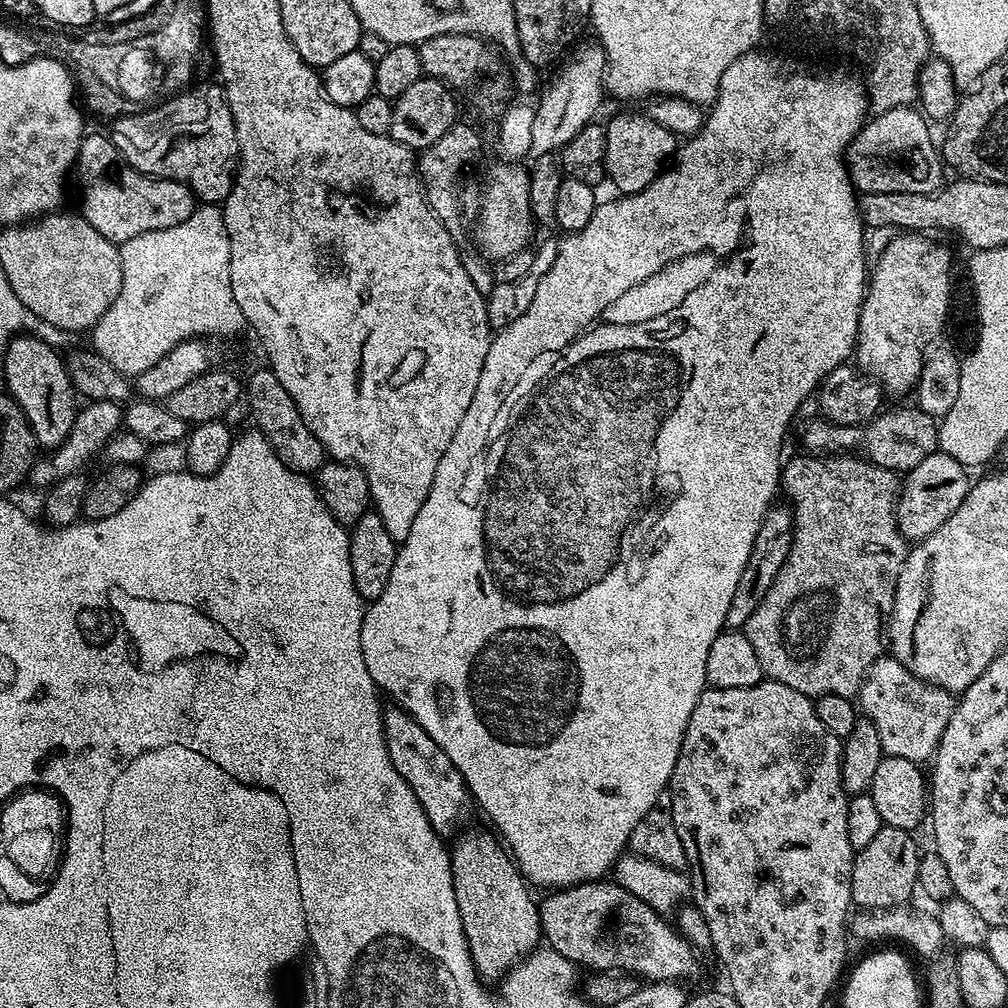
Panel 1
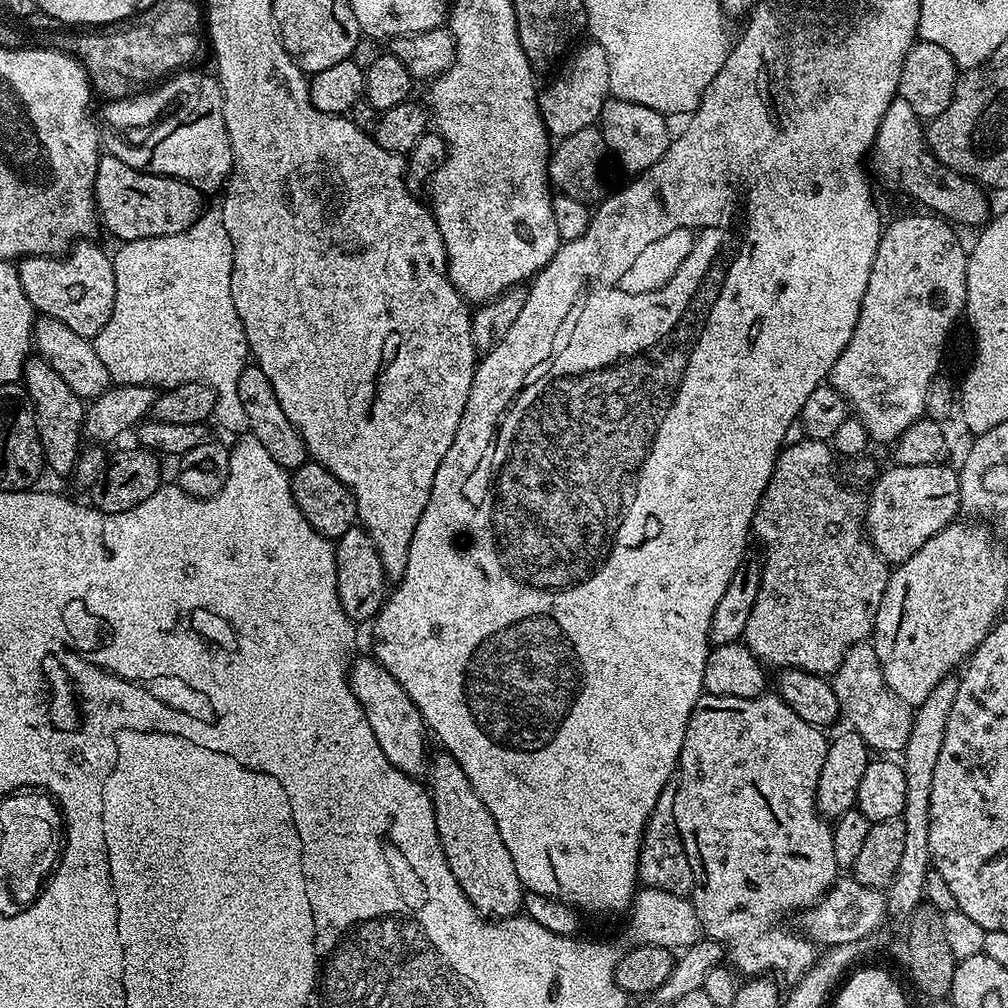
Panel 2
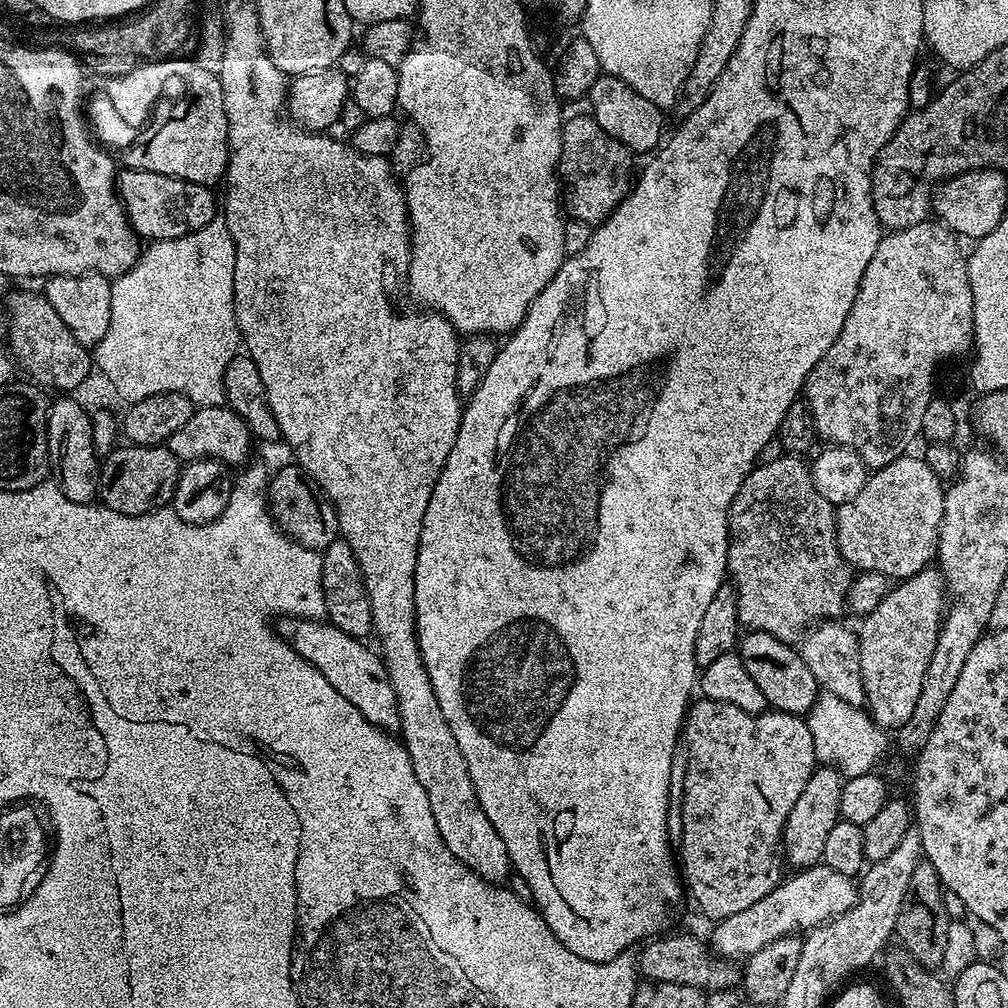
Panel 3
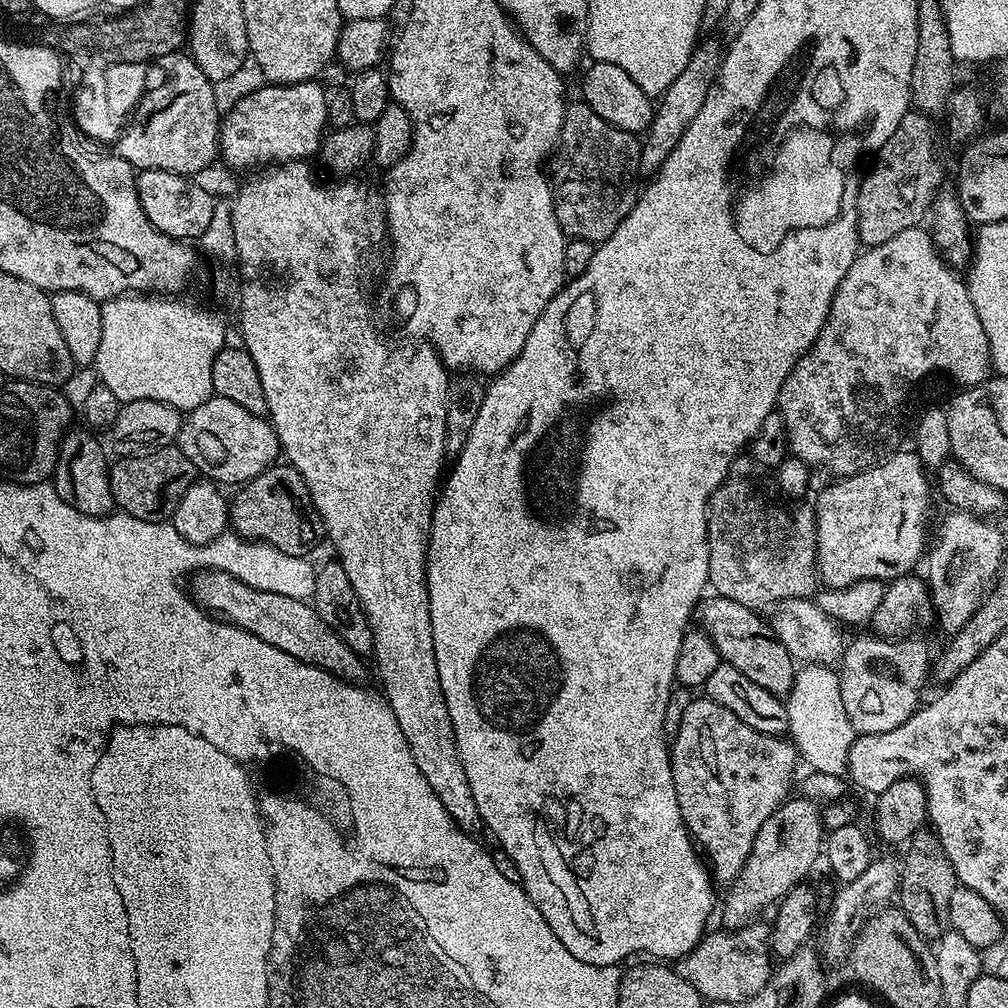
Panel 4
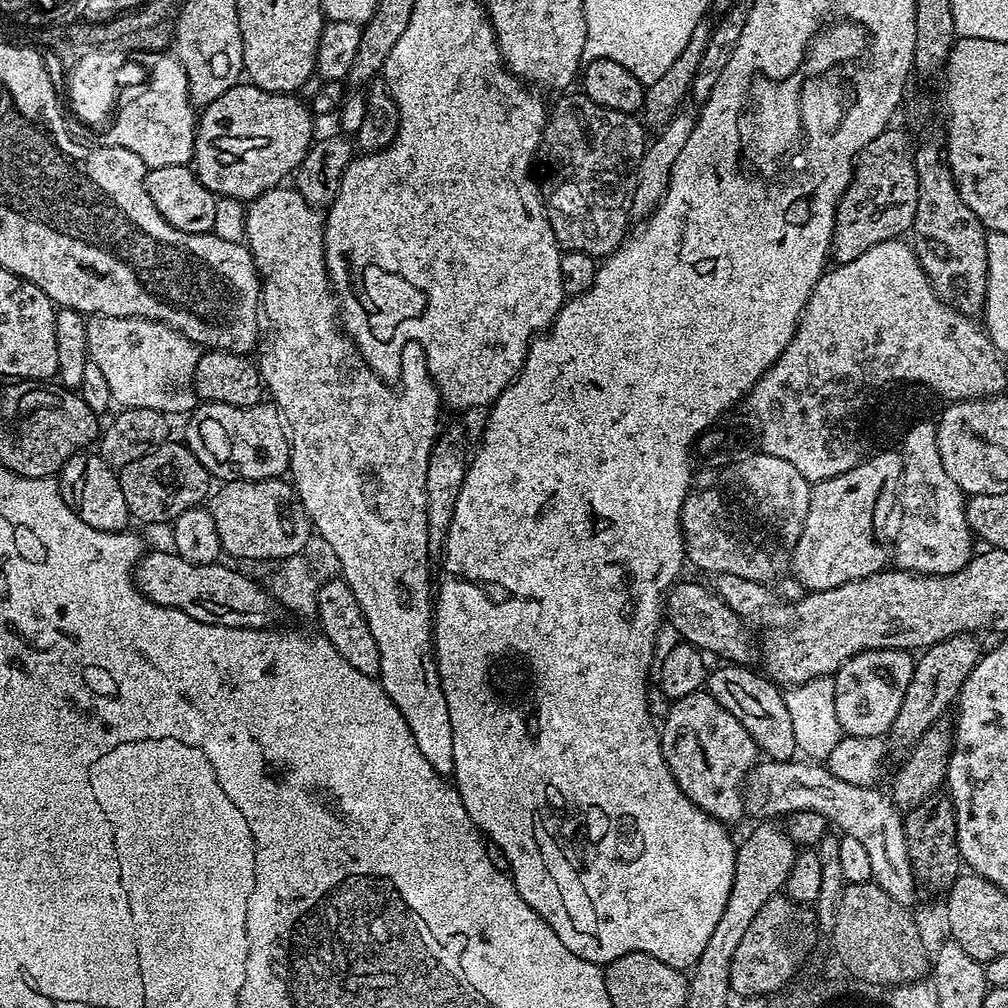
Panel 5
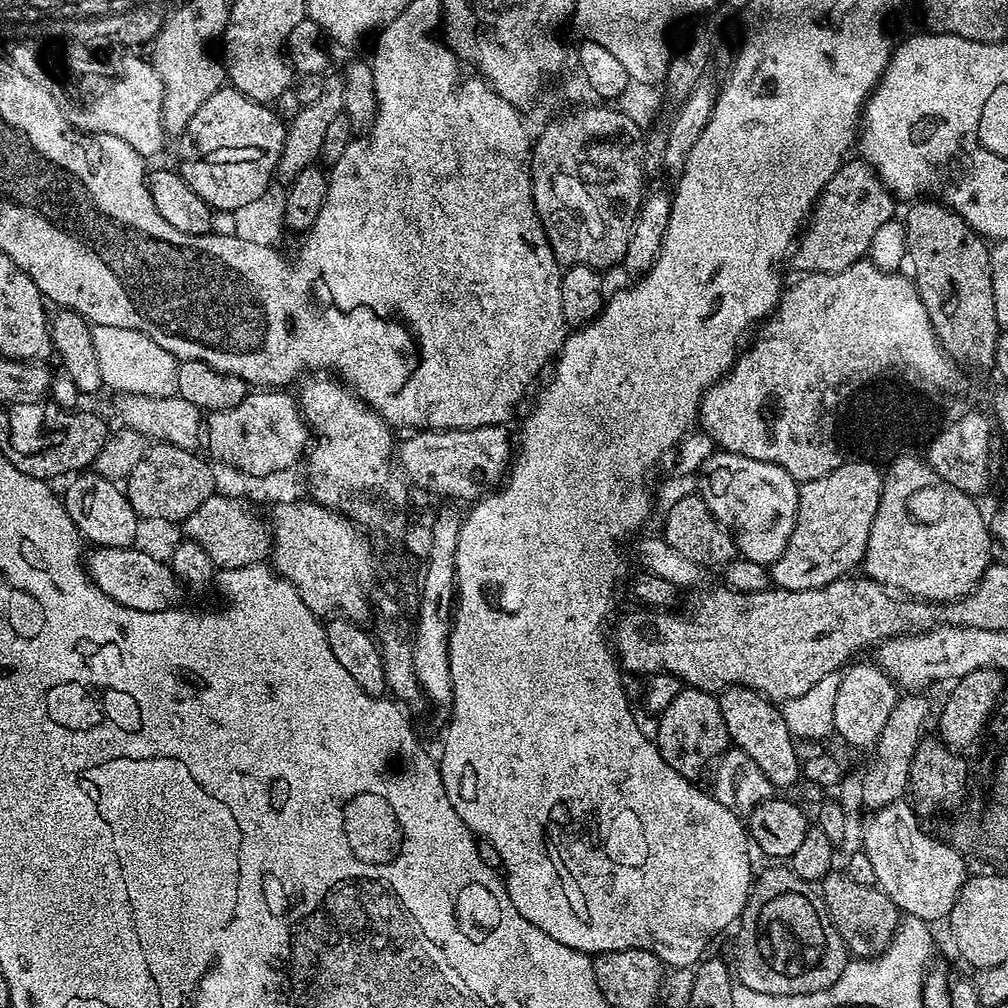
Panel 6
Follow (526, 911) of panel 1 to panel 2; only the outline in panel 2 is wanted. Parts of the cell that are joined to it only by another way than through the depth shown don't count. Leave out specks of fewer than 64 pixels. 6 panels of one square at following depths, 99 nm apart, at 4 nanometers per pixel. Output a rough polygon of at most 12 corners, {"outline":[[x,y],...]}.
{"outline":[[426,769],[446,862],[481,916],[515,916],[526,889],[466,770]]}

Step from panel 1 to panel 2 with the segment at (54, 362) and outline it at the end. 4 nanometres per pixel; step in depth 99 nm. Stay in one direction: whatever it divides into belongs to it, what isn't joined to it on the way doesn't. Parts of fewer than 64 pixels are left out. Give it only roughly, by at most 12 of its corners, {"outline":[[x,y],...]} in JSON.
{"outline":[[25,359],[47,467],[67,477],[80,456],[85,401],[58,370]]}

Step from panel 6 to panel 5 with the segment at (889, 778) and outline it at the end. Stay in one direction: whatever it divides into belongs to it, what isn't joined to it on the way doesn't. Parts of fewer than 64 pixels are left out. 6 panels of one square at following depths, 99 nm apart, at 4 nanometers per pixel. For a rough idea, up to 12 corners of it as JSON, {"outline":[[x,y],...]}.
{"outline":[[963,632],[919,653],[890,733],[904,750],[955,705],[982,655]]}

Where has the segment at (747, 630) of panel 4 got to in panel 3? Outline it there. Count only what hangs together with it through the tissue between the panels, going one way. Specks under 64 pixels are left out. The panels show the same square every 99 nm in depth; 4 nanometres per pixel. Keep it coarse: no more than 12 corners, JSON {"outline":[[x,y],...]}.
{"outline":[[748,630],[738,655],[769,709],[804,716],[822,689],[787,640]]}

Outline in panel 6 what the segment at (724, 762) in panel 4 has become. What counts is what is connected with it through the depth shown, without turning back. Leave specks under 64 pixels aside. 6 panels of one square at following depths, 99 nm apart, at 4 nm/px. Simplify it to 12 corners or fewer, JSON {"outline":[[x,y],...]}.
{"outline":[[681,687],[659,713],[656,749],[699,781],[730,747],[720,701]]}

